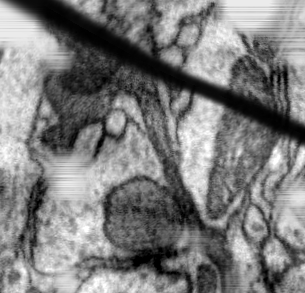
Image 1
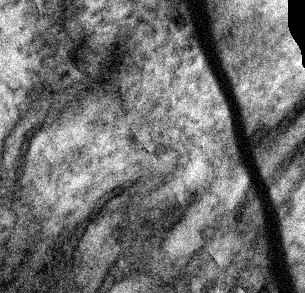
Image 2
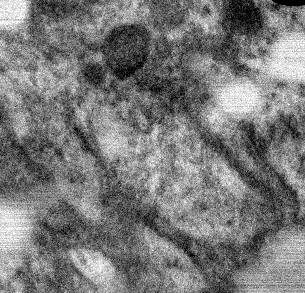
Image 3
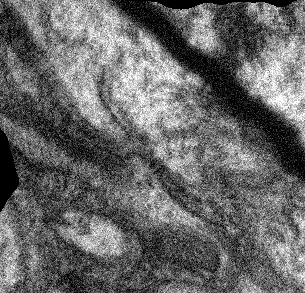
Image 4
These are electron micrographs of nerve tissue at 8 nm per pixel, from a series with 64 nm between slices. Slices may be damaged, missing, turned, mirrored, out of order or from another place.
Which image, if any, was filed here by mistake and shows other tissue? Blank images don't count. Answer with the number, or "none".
1

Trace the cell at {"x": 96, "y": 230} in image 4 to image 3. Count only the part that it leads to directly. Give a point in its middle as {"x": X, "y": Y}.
{"x": 94, "y": 267}

